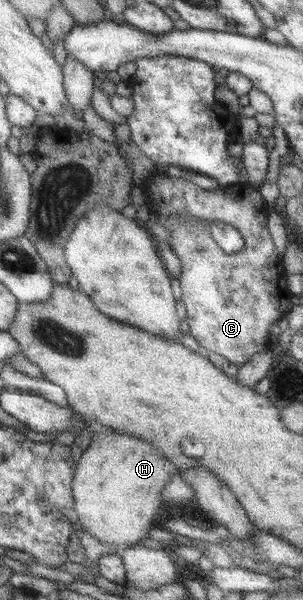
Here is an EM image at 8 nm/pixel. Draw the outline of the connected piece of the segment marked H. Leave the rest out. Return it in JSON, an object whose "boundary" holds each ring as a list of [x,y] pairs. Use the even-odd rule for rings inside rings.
{"boundary":[[[101,426],[84,452],[75,478],[76,523],[90,534],[94,534],[102,544],[110,546],[112,550],[125,552],[130,546],[137,545],[140,540],[146,538],[148,530],[152,529],[158,506],[163,504],[162,490],[166,489],[166,485],[172,481],[172,477],[176,477],[176,474],[178,467],[150,441],[114,427]]]}

